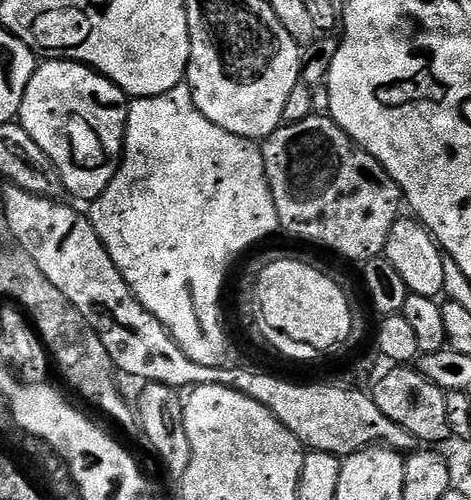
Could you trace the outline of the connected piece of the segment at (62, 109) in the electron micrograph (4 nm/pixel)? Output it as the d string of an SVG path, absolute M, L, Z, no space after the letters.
M48 59L37 66L34 77L30 77L30 85L26 85L18 122L26 129L26 133L30 133L34 145L38 145L38 149L50 157L54 169L60 174L64 191L76 199L91 201L104 192L120 168L129 102L129 96L125 95L121 87L91 67L73 63L70 59Z

